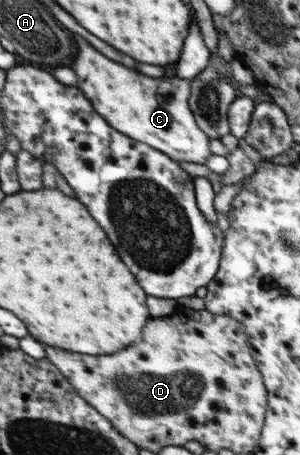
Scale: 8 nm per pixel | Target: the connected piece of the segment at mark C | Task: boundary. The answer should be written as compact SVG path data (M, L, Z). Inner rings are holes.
M78 36L78 40L82 44L82 60L78 60L74 68L78 73L79 86L118 132L166 153L172 160L206 164L212 156L210 137L196 125L188 104L192 79L144 76L104 56L82 36Z

